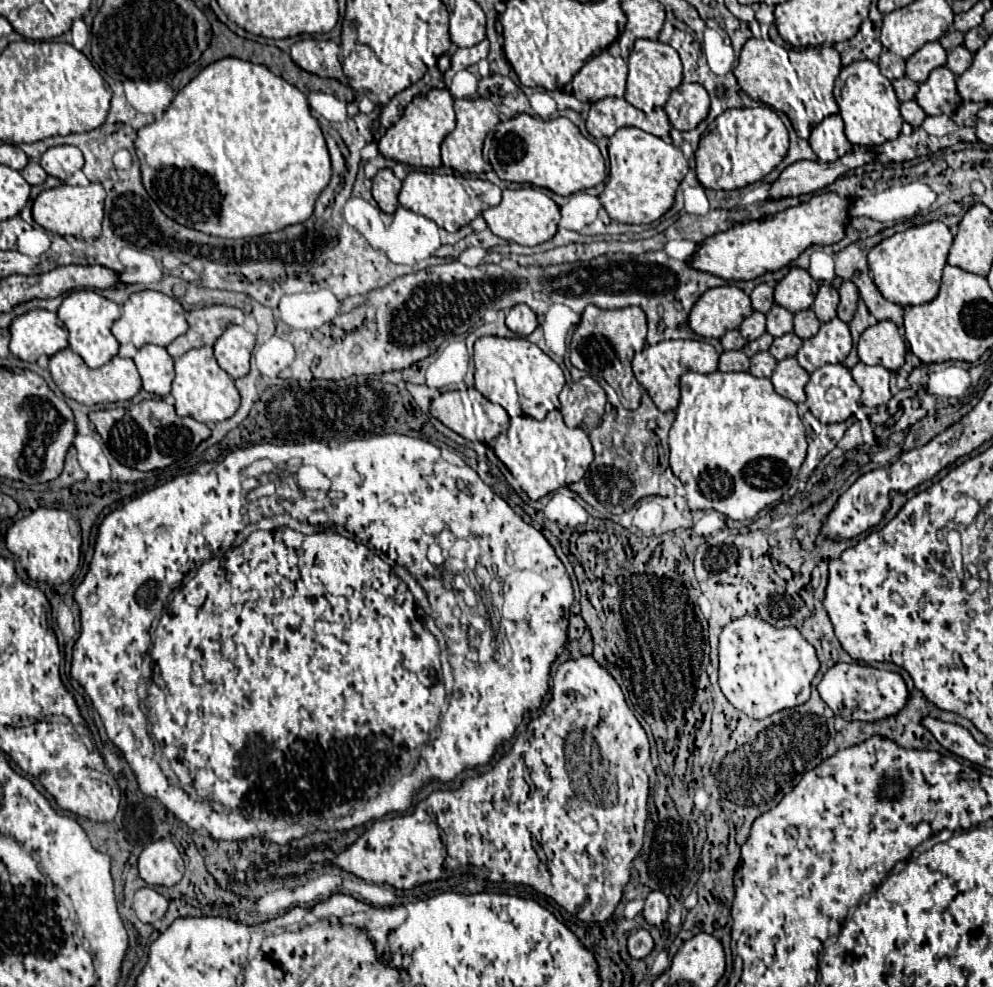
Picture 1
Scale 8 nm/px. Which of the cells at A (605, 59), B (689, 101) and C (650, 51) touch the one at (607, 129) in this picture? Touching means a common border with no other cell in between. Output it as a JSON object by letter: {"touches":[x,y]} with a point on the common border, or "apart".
{"A":{"touches":[607,97]},"B":{"touches":[667,116]},"C":{"touches":[641,109]}}

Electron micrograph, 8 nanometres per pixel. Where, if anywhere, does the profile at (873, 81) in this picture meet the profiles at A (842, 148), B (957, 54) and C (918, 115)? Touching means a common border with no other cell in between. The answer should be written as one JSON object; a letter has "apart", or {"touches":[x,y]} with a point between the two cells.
{"A":{"touches":[844,130]},"B":"apart","C":{"touches":[900,112]}}

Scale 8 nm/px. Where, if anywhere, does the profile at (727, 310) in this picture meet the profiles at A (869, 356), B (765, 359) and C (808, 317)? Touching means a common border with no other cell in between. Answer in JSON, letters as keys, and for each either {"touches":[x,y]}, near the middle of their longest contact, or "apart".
{"A":"apart","B":"apart","C":"apart"}

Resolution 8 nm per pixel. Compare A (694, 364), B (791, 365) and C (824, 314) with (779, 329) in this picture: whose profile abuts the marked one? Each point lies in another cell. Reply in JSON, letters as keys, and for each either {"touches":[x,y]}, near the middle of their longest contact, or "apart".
{"A":"apart","B":"apart","C":"apart"}

